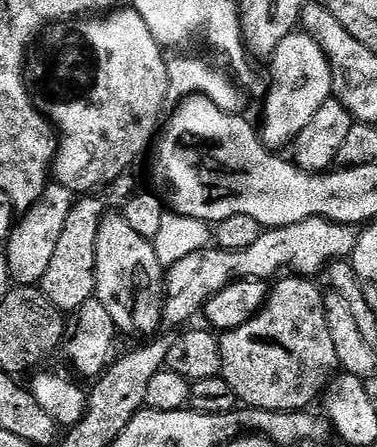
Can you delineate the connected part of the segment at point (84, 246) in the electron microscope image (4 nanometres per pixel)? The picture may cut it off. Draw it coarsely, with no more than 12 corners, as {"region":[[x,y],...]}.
{"region":[[76,198],[41,290],[73,313],[95,295],[98,230],[109,208]]}

